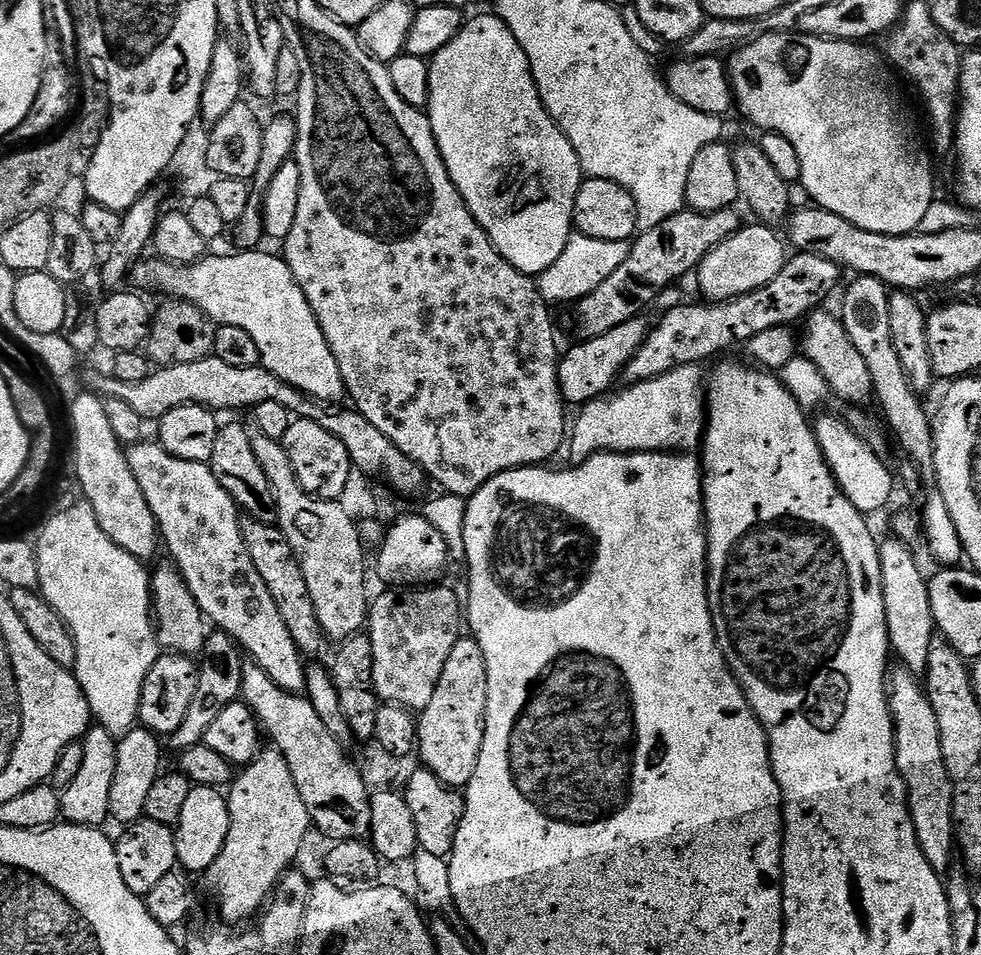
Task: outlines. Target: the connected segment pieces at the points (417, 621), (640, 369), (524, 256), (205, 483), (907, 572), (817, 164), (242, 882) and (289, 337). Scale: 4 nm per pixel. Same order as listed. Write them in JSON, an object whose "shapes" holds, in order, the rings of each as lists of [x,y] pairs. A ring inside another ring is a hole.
{"shapes":[[[[417,586],[384,590],[370,604],[366,635],[372,640],[374,674],[372,688],[385,704],[399,704],[413,713],[423,712],[438,690],[438,678],[446,670],[446,658],[454,642],[462,639],[462,600],[452,588]]],[[[801,252],[789,255],[782,271],[769,284],[747,292],[745,296],[719,302],[680,304],[649,327],[642,346],[638,346],[634,358],[630,358],[624,367],[623,383],[631,386],[641,384],[643,380],[653,380],[675,368],[705,362],[731,344],[747,345],[748,340],[754,338],[754,334],[762,334],[762,330],[795,325],[795,320],[803,321],[811,316],[836,287],[841,287],[840,275],[839,264],[816,254]]],[[[495,14],[476,16],[473,20],[471,17],[460,32],[446,46],[442,46],[442,50],[438,50],[438,54],[430,57],[428,73],[430,74],[430,94],[428,95],[426,115],[454,186],[462,194],[470,214],[474,214],[474,218],[480,223],[480,229],[488,235],[490,242],[498,250],[498,254],[502,258],[506,258],[506,262],[510,262],[510,266],[514,266],[524,275],[533,278],[539,277],[540,273],[545,272],[550,266],[554,266],[558,254],[562,254],[562,250],[566,250],[566,242],[574,233],[572,215],[576,205],[576,195],[582,183],[582,173],[578,154],[574,154],[574,146],[570,146],[566,134],[562,134],[562,130],[556,125],[554,118],[550,118],[546,106],[540,101],[540,91],[532,77],[530,62],[526,58],[526,50],[522,50],[522,46],[518,46],[518,38],[514,38],[510,26],[506,26],[506,22],[501,20],[499,16]]],[[[148,443],[134,444],[127,449],[128,465],[130,470],[134,470],[134,478],[138,478],[138,486],[142,486],[142,494],[146,494],[146,502],[156,519],[163,547],[166,552],[168,548],[169,554],[173,556],[169,557],[183,573],[188,589],[194,594],[194,602],[198,602],[200,613],[205,621],[211,622],[219,631],[233,636],[250,657],[251,663],[262,666],[262,670],[266,670],[266,674],[270,674],[270,678],[274,678],[282,690],[303,693],[305,661],[294,638],[290,638],[290,630],[286,630],[286,622],[282,622],[282,614],[278,614],[278,606],[274,606],[274,598],[270,598],[270,590],[266,590],[266,582],[262,582],[262,574],[258,574],[258,570],[254,570],[254,562],[250,562],[244,541],[242,516],[234,498],[222,490],[222,482],[214,478],[208,464],[186,462],[172,456],[159,443]]],[[[897,539],[879,541],[880,565],[882,566],[882,598],[886,602],[886,630],[888,631],[888,646],[893,657],[900,659],[899,663],[913,674],[923,674],[930,662],[930,642],[937,639],[934,614],[930,610],[930,590],[928,581],[922,578],[915,565],[915,554],[907,543]]],[[[771,30],[763,36],[757,35],[748,41],[743,48],[735,49],[727,61],[728,74],[732,82],[732,95],[735,107],[740,108],[739,115],[753,129],[761,133],[773,132],[782,134],[794,146],[798,153],[798,162],[802,162],[800,180],[810,182],[810,200],[813,205],[825,208],[831,212],[838,212],[862,230],[870,230],[874,234],[890,234],[891,236],[911,236],[917,231],[922,217],[929,209],[936,192],[936,180],[932,177],[932,160],[926,149],[920,145],[908,116],[902,109],[896,108],[896,88],[892,85],[894,72],[886,63],[885,57],[876,52],[867,52],[865,45],[860,42],[845,42],[829,40],[822,36],[801,36],[799,32],[781,32]]],[[[271,746],[235,773],[226,795],[230,834],[222,846],[222,854],[214,858],[202,880],[216,895],[216,904],[226,919],[251,921],[267,905],[285,872],[295,865],[292,863],[313,822],[302,794],[298,794],[298,786],[294,786],[294,774],[290,774],[286,758]]],[[[240,250],[232,257],[209,254],[196,264],[171,264],[159,258],[151,259],[145,259],[131,270],[130,280],[137,284],[133,284],[137,289],[157,288],[165,292],[165,297],[198,306],[217,325],[242,326],[242,330],[254,338],[254,346],[258,346],[262,367],[277,376],[283,384],[317,402],[340,402],[340,399],[345,399],[342,374],[322,334],[322,326],[318,326],[318,318],[314,318],[314,310],[310,310],[306,294],[302,294],[298,282],[294,282],[294,274],[290,274],[290,266],[281,257],[270,257],[259,250]]]]}

